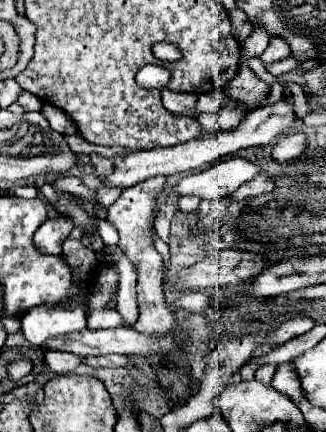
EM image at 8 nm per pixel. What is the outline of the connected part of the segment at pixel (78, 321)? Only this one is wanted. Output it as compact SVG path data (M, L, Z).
M59 303L59 307L35 307L23 315L25 339L41 347L49 339L65 339L71 333L83 331L87 317L79 303Z

